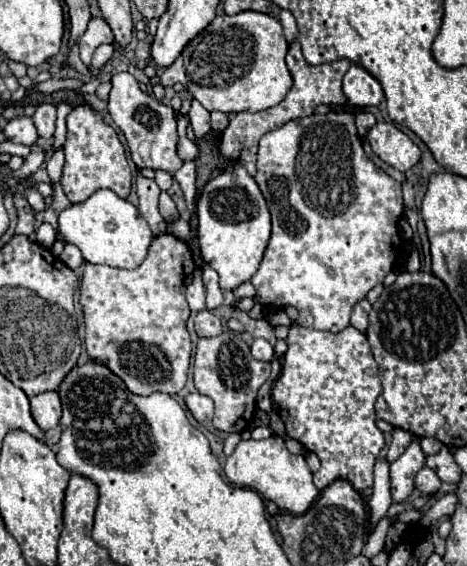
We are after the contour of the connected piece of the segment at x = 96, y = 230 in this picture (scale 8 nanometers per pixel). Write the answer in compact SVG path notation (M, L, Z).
M98 189L86 201L66 207L58 215L58 231L66 243L72 243L82 251L86 261L122 269L138 267L154 239L146 219L138 213L138 209L110 189Z

